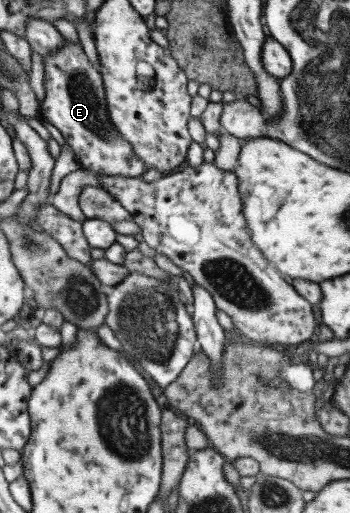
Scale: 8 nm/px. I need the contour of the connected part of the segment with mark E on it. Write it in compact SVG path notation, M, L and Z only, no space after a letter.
M63 40L63 47L42 57L43 62L43 88L44 97L41 100L41 117L53 125L65 140L78 159L81 169L91 171L91 173L105 174L108 176L123 176L128 178L141 177L146 169L145 166L134 156L129 142L125 142L118 135L118 131L112 127L108 118L106 103L104 98L103 83L100 74L93 69L87 56L83 53L82 46L77 43L69 43Z

